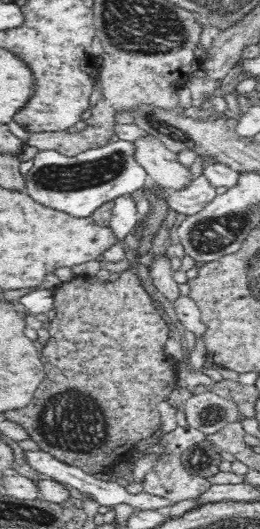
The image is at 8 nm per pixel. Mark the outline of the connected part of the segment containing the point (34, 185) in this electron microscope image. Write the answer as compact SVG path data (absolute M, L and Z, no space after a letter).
M122 139L74 157L63 156L54 150L39 151L32 159L34 166L25 174L24 190L48 208L85 219L109 200L114 201L133 192L139 195L147 174L136 161L135 153L136 146Z

